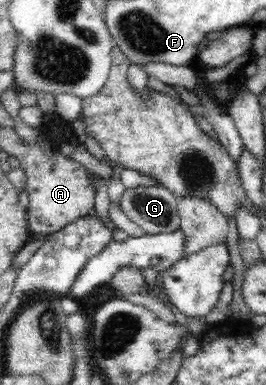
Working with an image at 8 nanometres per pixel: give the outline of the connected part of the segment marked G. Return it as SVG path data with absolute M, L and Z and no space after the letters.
M160 185L136 186L124 190L118 205L145 234L156 234L180 228L181 218L177 199Z

